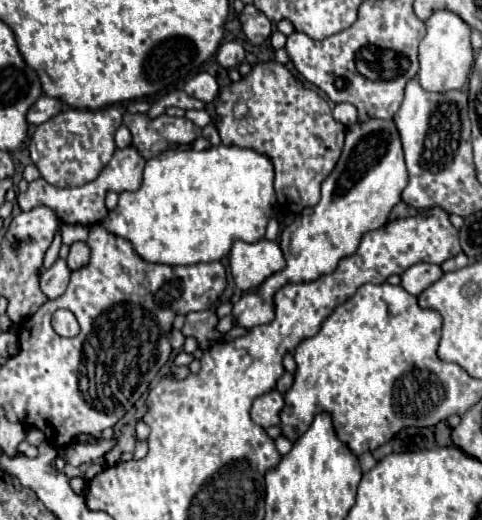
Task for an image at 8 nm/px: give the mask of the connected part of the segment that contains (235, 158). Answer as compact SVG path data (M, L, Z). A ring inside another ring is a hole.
M219 144L207 150L165 150L161 156L149 158L143 184L137 192L121 192L119 204L101 222L111 234L127 238L135 252L155 264L197 264L221 260L229 254L235 240L259 242L265 236L269 218L275 214L275 168L265 154L235 144Z

